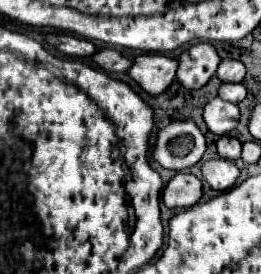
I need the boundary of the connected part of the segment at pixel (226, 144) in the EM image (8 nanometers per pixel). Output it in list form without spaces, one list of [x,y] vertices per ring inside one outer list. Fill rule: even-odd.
[[[223,136],[217,142],[217,150],[219,150],[221,158],[237,160],[241,156],[241,142],[237,138],[233,138],[233,136]]]

